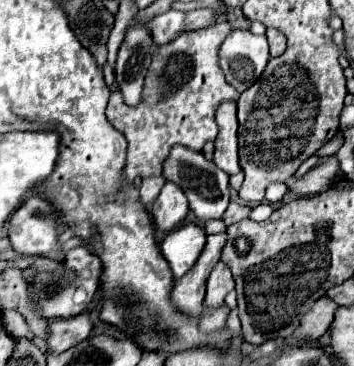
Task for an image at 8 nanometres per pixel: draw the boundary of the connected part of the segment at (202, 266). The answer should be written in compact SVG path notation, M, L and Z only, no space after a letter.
M209 235L207 245L195 263L195 267L179 279L171 289L171 303L177 307L181 315L197 317L203 311L203 299L205 299L205 283L207 275L215 267L221 255L221 247L225 245L225 235Z

